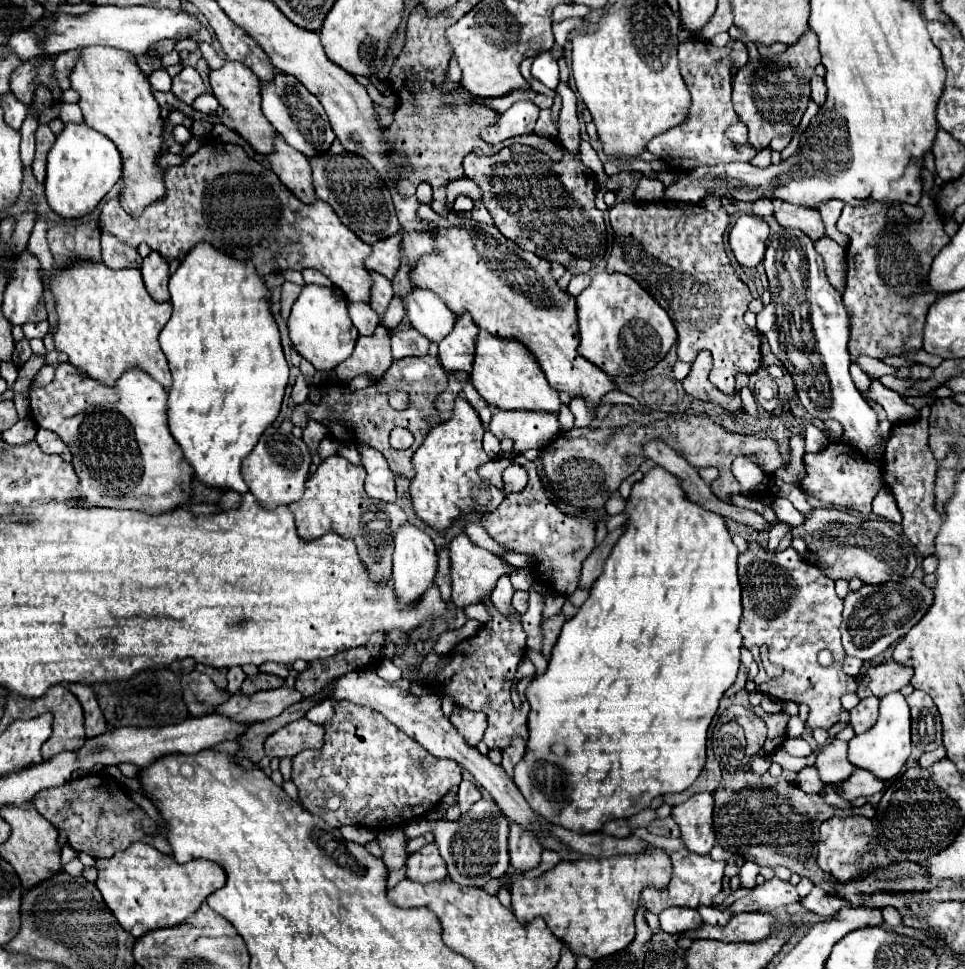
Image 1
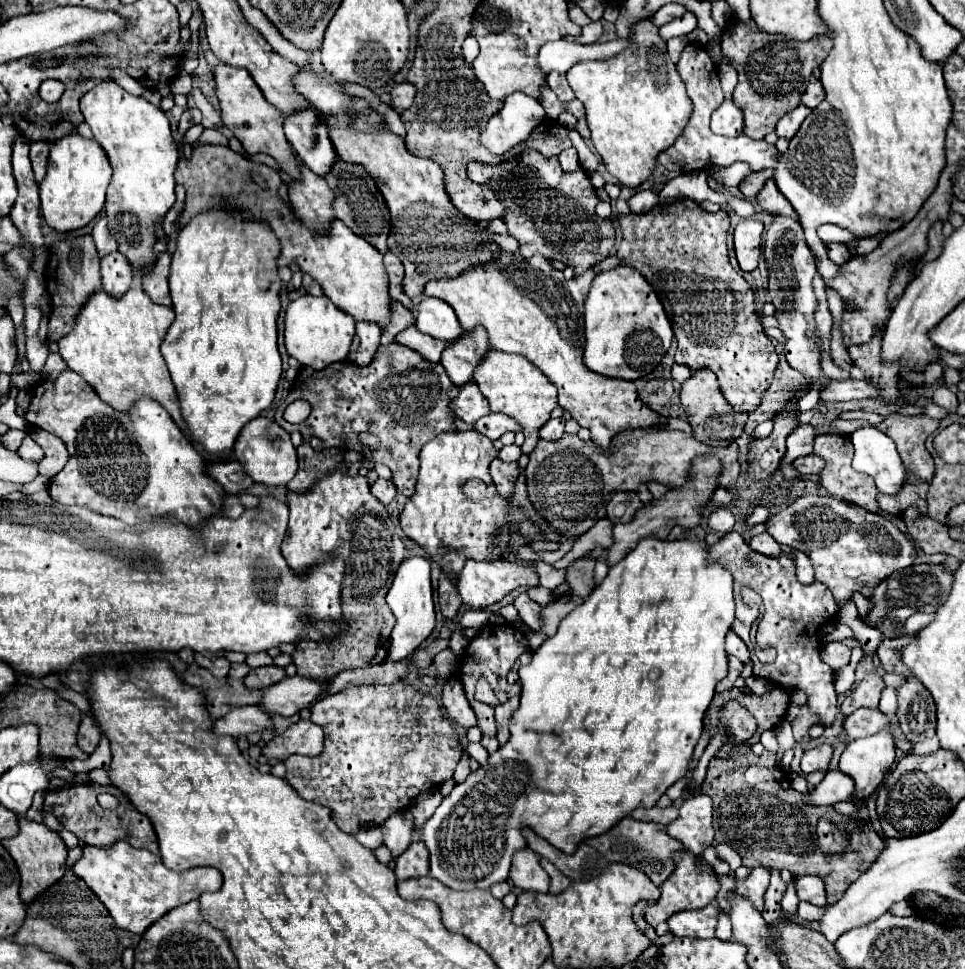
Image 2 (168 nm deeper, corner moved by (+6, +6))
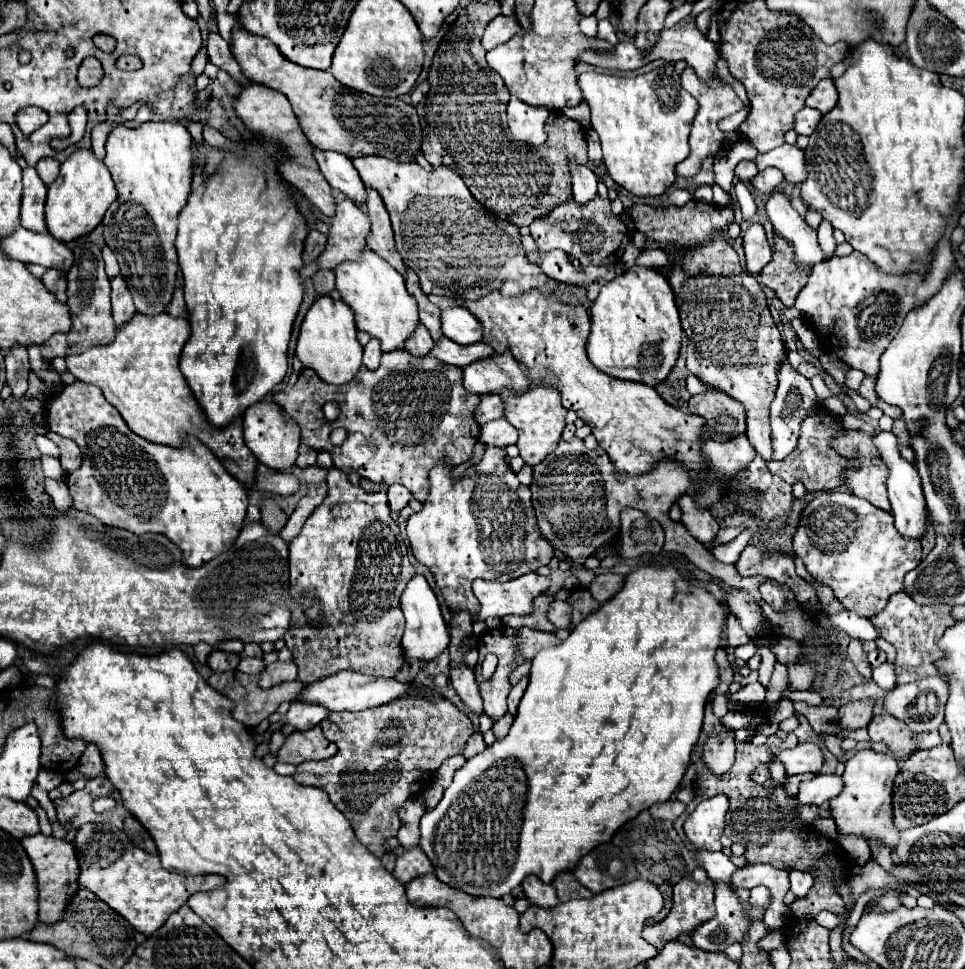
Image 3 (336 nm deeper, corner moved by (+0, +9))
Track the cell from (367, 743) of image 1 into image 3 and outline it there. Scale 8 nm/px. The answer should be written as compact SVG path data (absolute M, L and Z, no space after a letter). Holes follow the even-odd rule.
M434 694L404 696L364 712L330 712L320 728L338 746L338 752L332 758L296 766L292 778L324 790L376 858L384 856L384 842L398 832L398 804L428 788L440 764L460 754L474 734L470 718L450 700Z

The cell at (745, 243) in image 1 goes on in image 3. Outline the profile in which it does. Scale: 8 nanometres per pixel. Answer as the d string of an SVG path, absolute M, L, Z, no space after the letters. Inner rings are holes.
M752 224L744 234L744 252L746 252L746 268L750 274L760 274L762 268L772 260L772 248L768 244L766 232L762 224Z

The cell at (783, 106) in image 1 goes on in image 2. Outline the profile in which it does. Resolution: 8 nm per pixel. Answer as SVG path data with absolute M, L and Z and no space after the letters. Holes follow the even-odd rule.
M732 17L722 31L720 45L722 55L726 55L738 71L738 85L732 93L732 99L734 105L744 113L744 133L752 139L764 139L774 131L780 117L800 105L808 77L812 75L812 69L826 59L832 41L826 35L818 35L810 41L782 39L780 35L768 35L760 31L754 23L746 27L744 23L736 21L736 17Z

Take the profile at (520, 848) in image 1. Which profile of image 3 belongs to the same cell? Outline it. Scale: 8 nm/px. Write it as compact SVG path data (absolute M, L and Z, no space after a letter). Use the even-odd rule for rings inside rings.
M528 876L528 878L522 882L522 888L524 888L526 898L528 898L530 904L534 904L534 906L554 908L554 904L558 902L554 886L540 882L540 878L536 878L536 876Z

